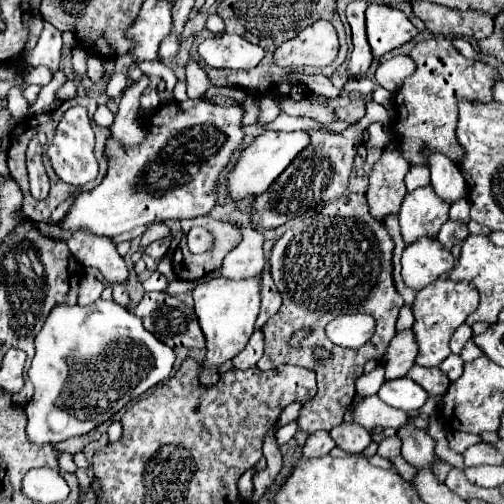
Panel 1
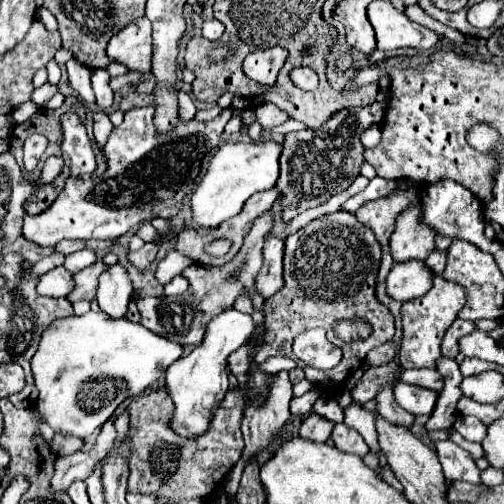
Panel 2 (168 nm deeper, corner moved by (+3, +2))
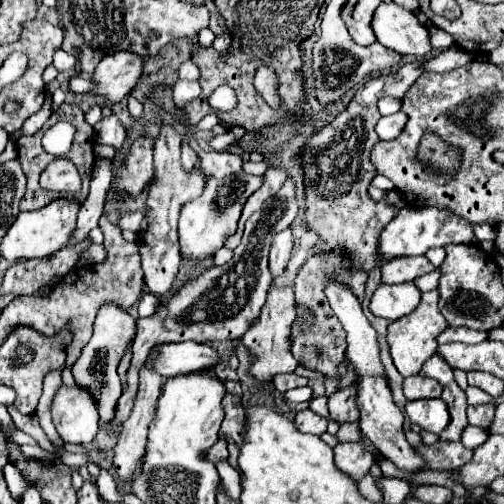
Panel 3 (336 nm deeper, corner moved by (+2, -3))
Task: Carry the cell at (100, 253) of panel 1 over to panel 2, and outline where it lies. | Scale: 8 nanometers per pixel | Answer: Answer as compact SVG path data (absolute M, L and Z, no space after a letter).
M121 264L107 266L107 270L99 276L97 302L99 308L105 310L111 318L123 318L127 314L127 304L133 296L133 282L127 274L127 268Z

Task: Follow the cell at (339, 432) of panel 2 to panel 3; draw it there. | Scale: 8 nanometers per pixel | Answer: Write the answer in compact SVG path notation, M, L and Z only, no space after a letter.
M338 443L334 447L334 463L344 475L358 483L374 465L374 457L360 443Z

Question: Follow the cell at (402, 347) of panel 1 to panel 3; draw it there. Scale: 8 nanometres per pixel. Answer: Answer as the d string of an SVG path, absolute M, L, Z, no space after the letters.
M350 385L346 389L338 389L328 397L328 411L330 419L338 423L354 423L360 417L356 407L356 387Z

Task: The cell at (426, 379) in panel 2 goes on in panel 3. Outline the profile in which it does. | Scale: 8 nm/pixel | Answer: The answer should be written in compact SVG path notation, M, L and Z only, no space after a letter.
M420 375L404 379L404 395L406 395L408 401L436 399L436 397L440 397L440 393L442 393L442 387L434 379L426 379L426 377L420 377Z

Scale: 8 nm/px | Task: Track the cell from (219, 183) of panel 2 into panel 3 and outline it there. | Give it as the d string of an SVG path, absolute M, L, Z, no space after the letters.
M186 134L189 146L198 153L202 171L210 175L210 181L206 183L206 191L186 203L180 211L180 221L178 221L178 237L180 237L180 257L190 259L194 263L210 259L220 247L224 247L226 239L234 235L242 207L246 199L262 185L262 177L246 175L242 171L242 159L230 151L202 151L195 138Z

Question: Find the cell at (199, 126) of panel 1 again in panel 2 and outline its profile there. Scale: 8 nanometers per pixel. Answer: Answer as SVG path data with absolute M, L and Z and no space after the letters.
M145 106L145 108L135 108L125 114L125 120L121 126L115 126L109 134L109 140L103 148L107 156L107 172L89 182L75 182L73 176L67 180L65 190L59 194L59 198L41 214L37 216L25 216L23 224L23 236L29 238L31 242L39 246L55 246L61 240L107 240L107 238L119 238L131 228L139 228L139 224L149 222L157 216L161 218L173 218L179 214L179 208L183 200L193 192L195 180L201 172L201 160L221 142L223 128L229 120L229 114L223 112L219 118L211 122L199 122L199 120L189 120L183 122L179 120L177 126L169 134L161 134L155 128L153 122L155 116L155 106Z

